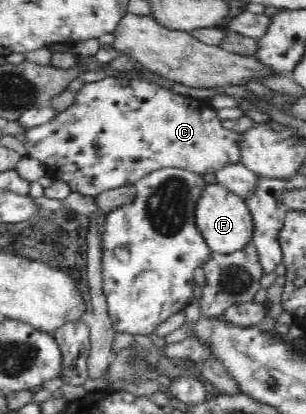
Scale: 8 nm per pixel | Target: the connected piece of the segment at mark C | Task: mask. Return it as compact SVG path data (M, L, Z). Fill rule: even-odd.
M106 78L102 81L94 81L94 83L86 83L80 91L76 93L76 99L68 109L61 111L48 123L31 127L21 137L28 156L41 161L46 166L47 175L53 180L65 181L74 193L80 195L90 195L95 198L107 189L134 185L139 179L147 176L149 173L162 168L182 168L191 171L192 173L200 174L216 173L218 169L226 167L226 165L236 165L240 163L240 141L242 141L242 132L232 131L222 126L221 120L217 116L217 110L213 107L204 107L198 98L188 98L180 94L172 92L172 89L167 89L158 86L154 82L138 79L118 79Z

